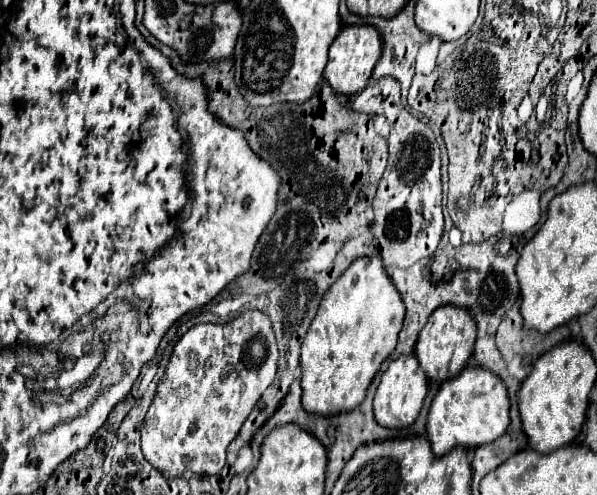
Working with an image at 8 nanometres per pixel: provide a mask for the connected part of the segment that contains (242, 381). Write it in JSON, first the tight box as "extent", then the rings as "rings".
{"extent":[142,309,278,477],"rings":[[[248,309],[228,323],[198,323],[190,327],[174,345],[168,367],[158,383],[154,401],[142,423],[142,453],[164,477],[184,473],[216,475],[226,465],[226,449],[242,429],[246,417],[274,381],[278,369],[278,343],[272,323],[264,311]]]}

